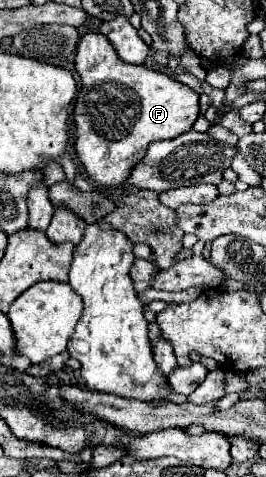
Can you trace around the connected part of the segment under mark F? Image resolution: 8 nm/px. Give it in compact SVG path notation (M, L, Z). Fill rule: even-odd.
M88 32L78 40L76 70L82 78L82 88L74 104L74 150L86 174L100 186L120 186L128 180L132 168L146 156L148 144L164 138L176 138L188 132L200 116L198 94L192 88L172 80L164 72L150 70L138 64L126 64L114 52L114 46L100 32Z

